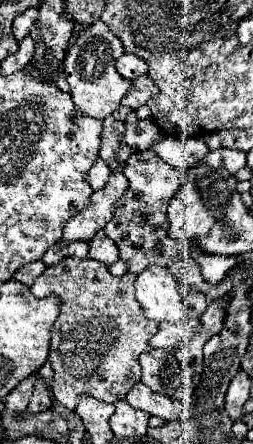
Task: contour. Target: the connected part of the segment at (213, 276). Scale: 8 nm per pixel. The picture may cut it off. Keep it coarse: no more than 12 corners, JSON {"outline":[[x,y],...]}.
{"outline":[[191,247],[203,279],[217,285],[237,257],[207,255]]}

